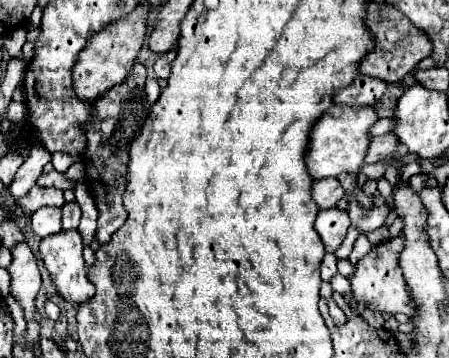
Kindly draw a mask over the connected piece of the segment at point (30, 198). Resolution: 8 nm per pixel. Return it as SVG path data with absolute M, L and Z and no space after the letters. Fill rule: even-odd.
M32 187L24 197L16 199L16 205L26 213L32 215L34 211L38 211L40 207L46 205L54 205L54 207L62 207L64 205L64 191L54 189L54 187Z

